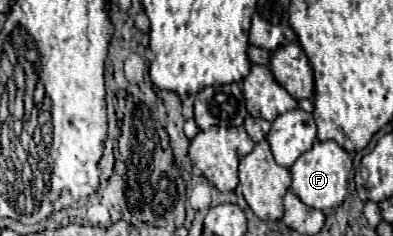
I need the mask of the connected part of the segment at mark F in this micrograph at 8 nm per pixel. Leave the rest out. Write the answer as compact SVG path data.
M316 141L316 145L312 145L312 149L304 155L300 155L296 159L296 163L290 167L292 173L292 193L296 193L296 197L318 211L328 211L328 209L336 209L342 205L346 193L348 193L348 177L352 171L352 159L350 155L334 141Z

